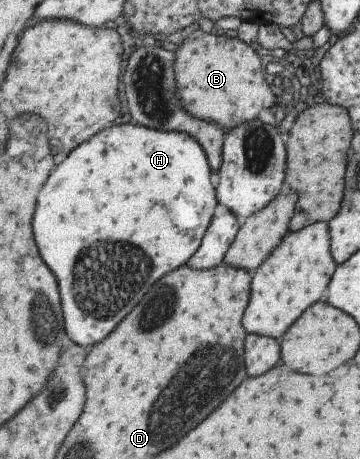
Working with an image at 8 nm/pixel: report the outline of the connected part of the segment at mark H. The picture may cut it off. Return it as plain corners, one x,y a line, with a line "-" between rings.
117,124
110,128
101,130
101,134
95,134
95,138
87,140
83,146
78,146
69,154
65,162
55,166
55,174
51,174
51,182
43,188
43,194
39,196
39,210
35,212
35,240
39,242
39,250
43,254
43,260
51,270
55,270
55,276
59,278
61,284
61,294
63,294
63,312
65,312
65,326
67,334
73,342
81,346
95,346
103,342
133,310
135,306
143,300
143,296
169,272
187,265
190,258
198,252
202,245
202,240
206,236
207,229
214,220
213,212
219,204
218,188
211,182
213,167
206,150
202,150
201,144
183,134
183,132
157,130
143,125

